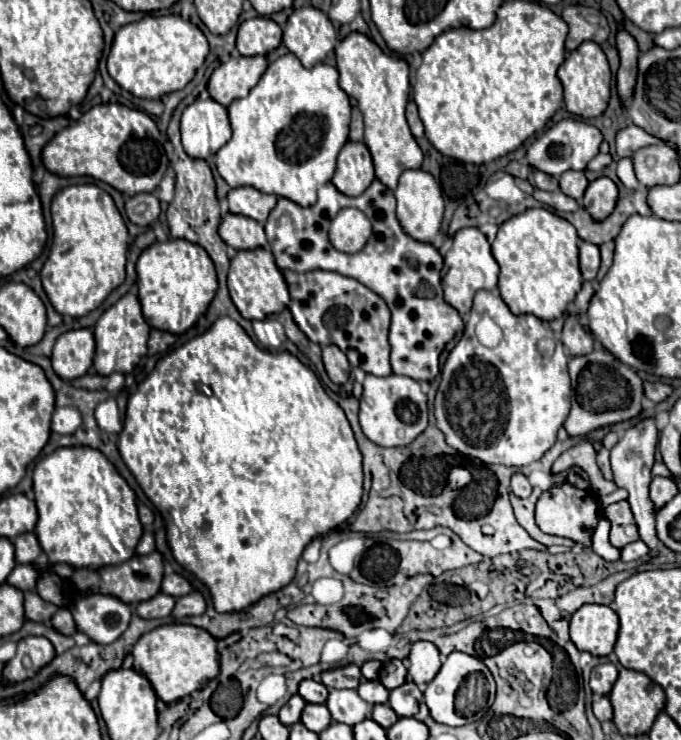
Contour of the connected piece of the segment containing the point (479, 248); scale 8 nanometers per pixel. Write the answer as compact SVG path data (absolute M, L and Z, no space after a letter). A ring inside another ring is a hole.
M463 227L453 235L453 245L445 255L445 267L441 285L445 291L445 301L453 305L461 315L469 313L475 291L479 289L495 289L499 277L499 265L491 253L491 245L487 237L477 227Z

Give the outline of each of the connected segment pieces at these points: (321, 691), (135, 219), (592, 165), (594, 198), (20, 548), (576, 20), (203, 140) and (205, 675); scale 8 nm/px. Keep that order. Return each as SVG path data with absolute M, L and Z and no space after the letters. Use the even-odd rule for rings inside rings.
M305 679L301 685L299 685L299 695L307 701L307 703L325 703L327 699L327 687L319 681L313 681L313 679Z
M137 193L125 199L125 213L131 223L149 227L161 213L159 199L153 193Z
M599 153L599 155L595 155L591 161L589 161L589 165L587 165L587 169L589 171L603 171L607 165L611 163L611 155L603 155L603 153Z
M599 177L593 183L589 183L585 197L583 197L583 207L591 215L593 221L605 221L617 203L617 185L609 177Z
M21 533L13 539L15 545L15 559L17 563L33 563L41 555L41 545L37 541L35 533Z
M569 5L563 9L565 23L569 25L567 49L577 49L583 41L603 43L609 37L609 25L599 9L587 5Z
M215 99L193 101L181 115L180 135L189 157L207 159L231 139L227 109Z
M173 623L155 627L135 643L131 653L135 657L133 667L151 681L157 697L165 703L173 703L197 689L203 689L219 675L217 639L209 631L195 625Z

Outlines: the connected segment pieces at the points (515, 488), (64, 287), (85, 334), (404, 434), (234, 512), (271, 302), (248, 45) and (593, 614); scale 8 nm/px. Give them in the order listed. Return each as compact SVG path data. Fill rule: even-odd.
M515 473L511 479L511 491L517 497L529 497L531 495L531 483L523 473Z
M93 183L71 185L65 189L59 189L51 201L51 215L53 215L55 235L53 235L51 253L41 269L43 289L51 305L61 315L83 317L89 311L97 309L107 299L107 295L125 281L125 257L127 257L129 233L111 195Z
M71 329L57 337L53 347L53 369L55 373L65 379L73 381L87 373L93 363L95 341L91 329Z
M367 375L363 383L363 395L359 401L361 401L361 409L359 409L361 429L367 435L367 439L379 447L409 445L427 427L427 419L429 419L427 395L421 391L421 385L411 377Z
M219 317L203 335L191 339L183 347L169 351L157 361L155 369L139 383L137 391L131 394L127 401L125 423L123 431L119 433L117 447L125 465L131 469L145 495L163 515L167 527L167 541L171 545L173 557L209 587L213 605L221 613L241 611L247 605L259 601L263 595L285 587L293 579L297 561L307 543L319 533L327 533L347 521L357 511L363 495L363 455L357 447L355 435L343 409L325 393L317 375L307 365L303 365L293 353L267 351L259 347L247 335L247 331L235 319L229 317Z
M253 249L253 251L237 251L231 259L229 269L229 293L245 319L265 319L269 315L281 313L289 305L289 291L287 283L275 265L273 253L267 249Z
M253 17L239 25L237 51L241 55L267 55L281 45L281 27L269 17Z
M583 605L569 623L571 641L579 651L609 655L617 641L619 617L609 605Z

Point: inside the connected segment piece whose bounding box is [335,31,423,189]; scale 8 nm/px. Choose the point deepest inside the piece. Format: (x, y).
(380, 82)

